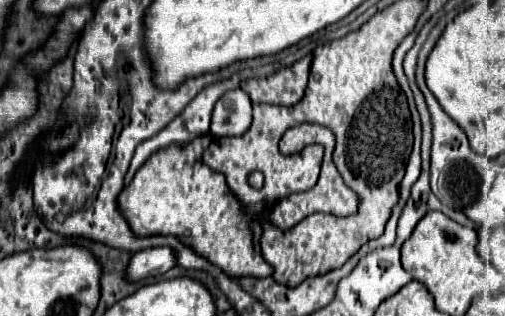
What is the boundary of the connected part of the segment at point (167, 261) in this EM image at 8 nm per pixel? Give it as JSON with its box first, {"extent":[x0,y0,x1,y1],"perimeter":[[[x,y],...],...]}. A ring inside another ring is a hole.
{"extent":[127,246,177,280],"perimeter":[[[155,246],[141,252],[135,252],[131,258],[131,266],[127,268],[127,276],[131,280],[141,280],[157,274],[165,274],[177,266],[177,254],[169,246]]]}

